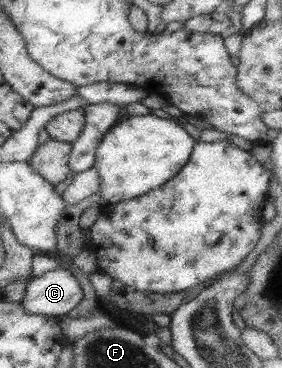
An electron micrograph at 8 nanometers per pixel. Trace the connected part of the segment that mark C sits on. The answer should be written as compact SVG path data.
M56 268L30 278L19 303L31 314L58 317L78 306L81 299L82 288L77 279L70 271Z

